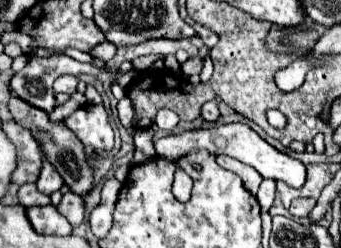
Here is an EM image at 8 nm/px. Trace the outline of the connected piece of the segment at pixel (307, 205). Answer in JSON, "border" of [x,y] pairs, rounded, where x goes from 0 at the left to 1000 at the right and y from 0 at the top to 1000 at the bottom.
{"border":[[[880,794],[880,802],[862,802],[856,810],[856,827],[850,827],[850,867],[862,867],[862,875],[897,875],[897,867],[909,867],[909,851],[921,843],[921,827],[927,827],[927,802],[903,802],[903,794]]]}

